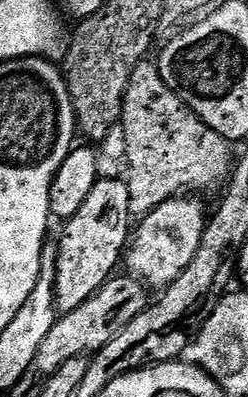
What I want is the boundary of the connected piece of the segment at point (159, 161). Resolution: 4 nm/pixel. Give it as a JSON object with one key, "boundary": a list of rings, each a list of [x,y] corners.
{"boundary":[[[153,62],[139,63],[130,75],[126,96],[122,102],[121,131],[126,138],[126,159],[130,162],[128,182],[131,216],[147,215],[149,211],[155,211],[164,201],[181,196],[183,193],[202,193],[198,191],[206,191],[209,187],[221,188],[231,174],[231,144],[223,135],[217,135],[210,126],[202,122],[196,112],[175,91],[168,89]]]}

